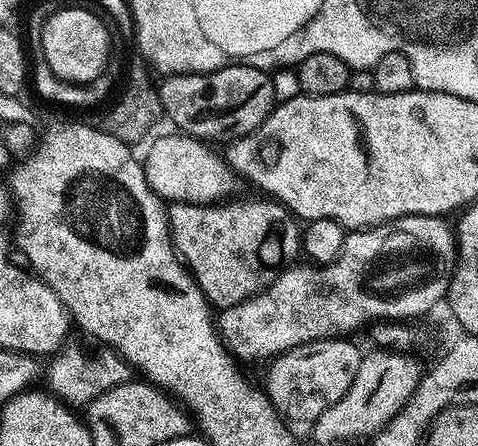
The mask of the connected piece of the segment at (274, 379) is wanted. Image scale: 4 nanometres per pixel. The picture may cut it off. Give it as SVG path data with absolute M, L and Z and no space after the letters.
M328 336L323 340L306 342L275 359L276 367L268 374L266 393L285 419L311 424L326 412L326 408L338 404L338 400L350 392L350 384L354 384L354 376L358 376L362 350L342 339L340 336Z

